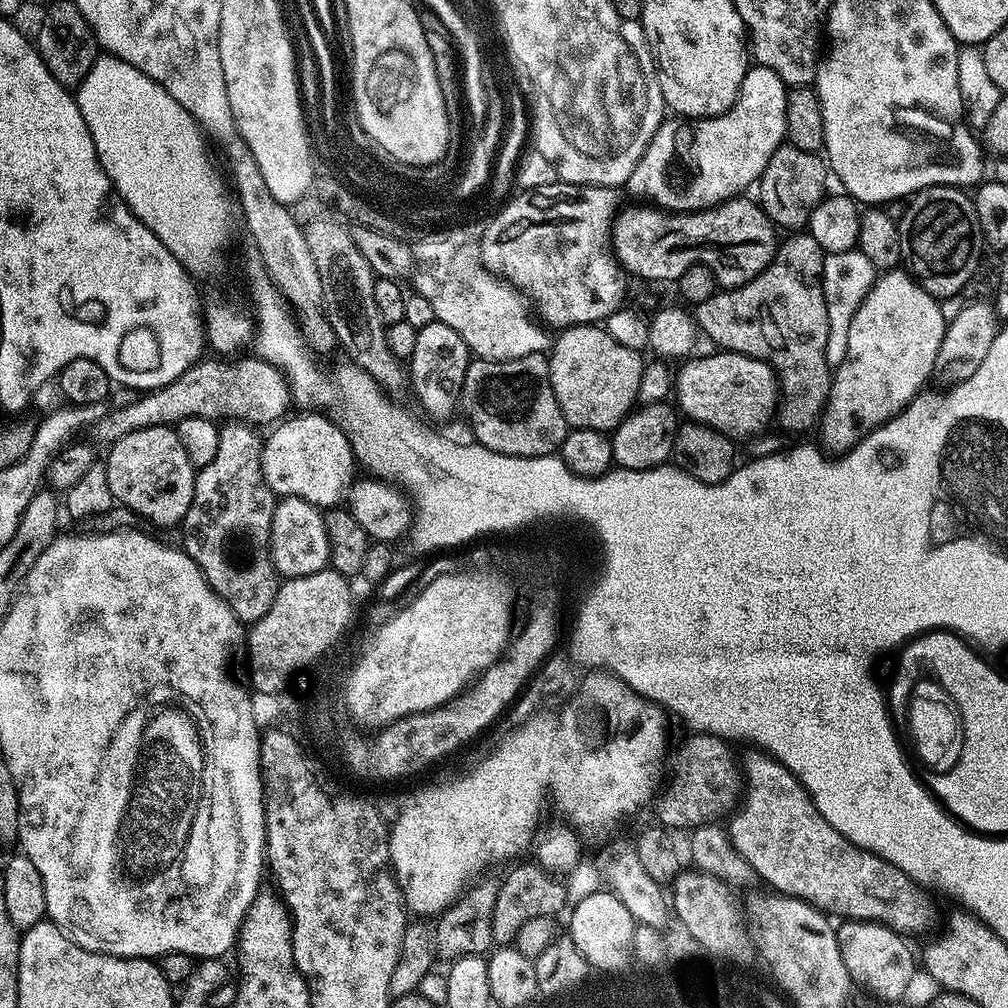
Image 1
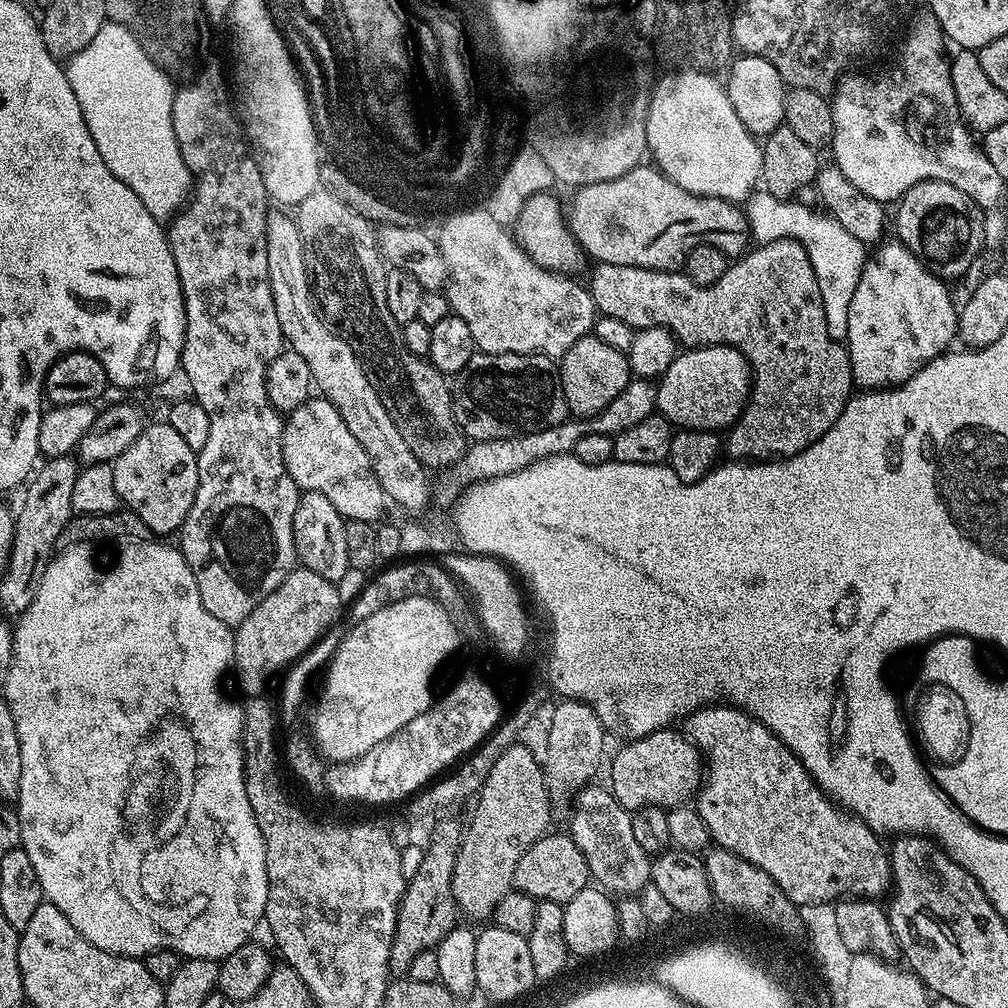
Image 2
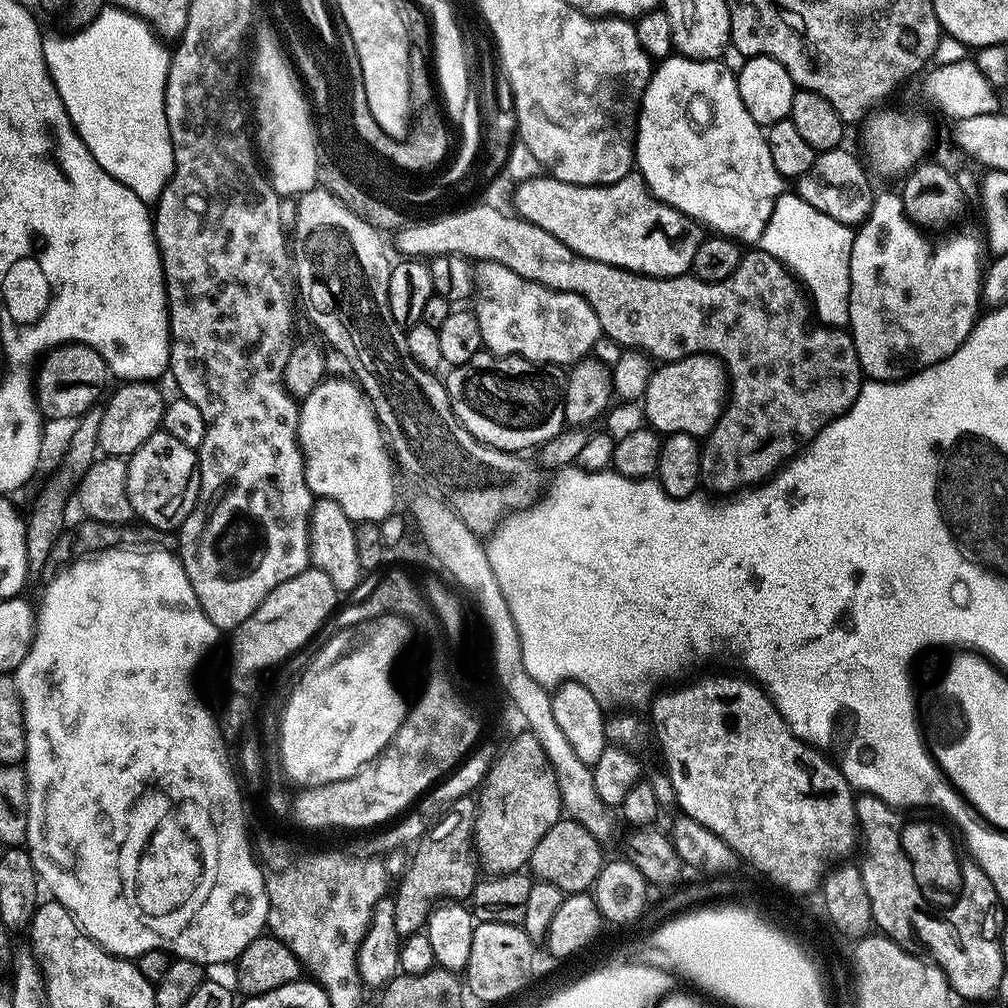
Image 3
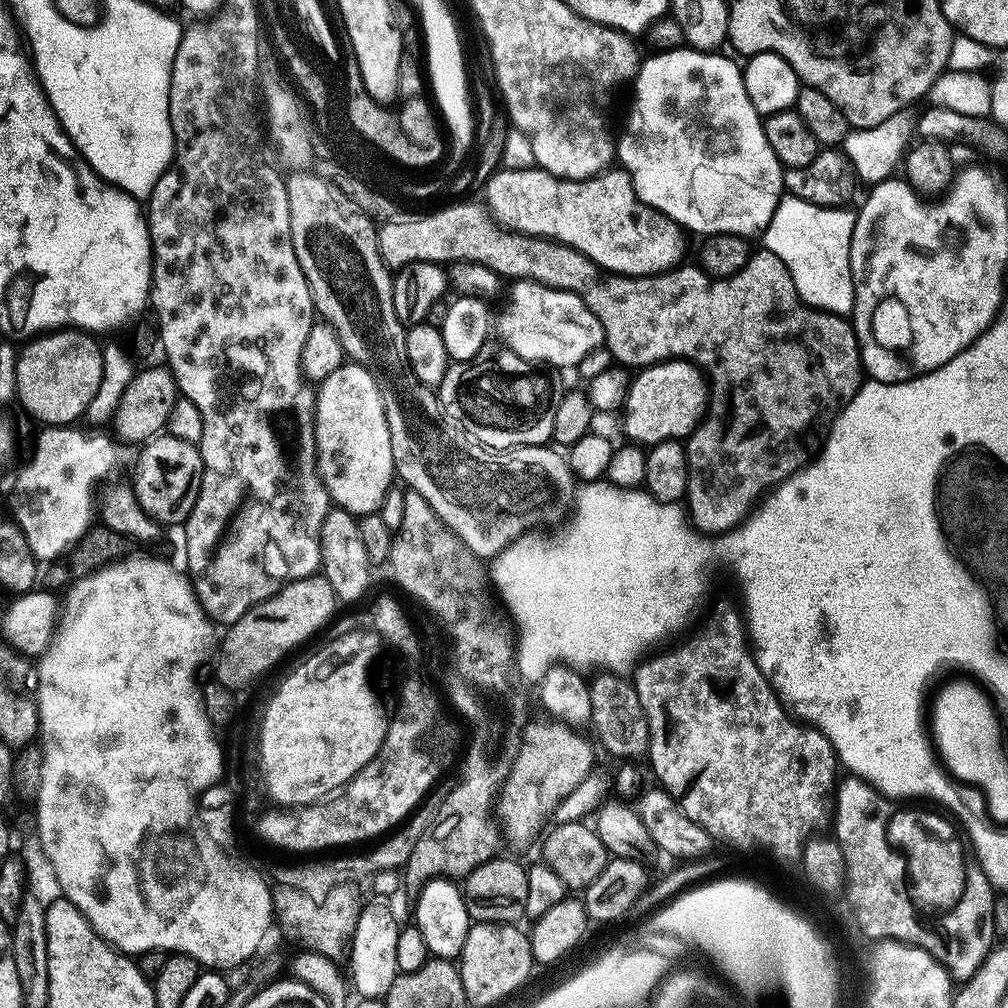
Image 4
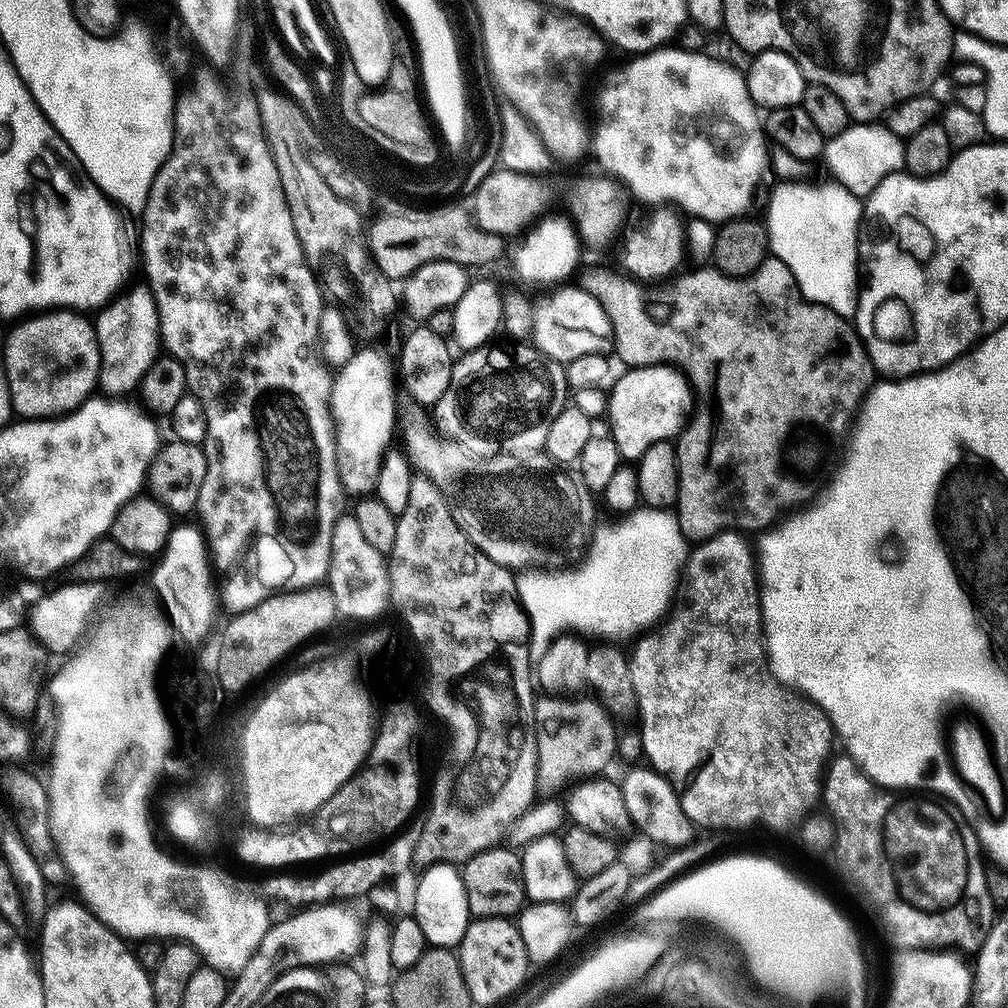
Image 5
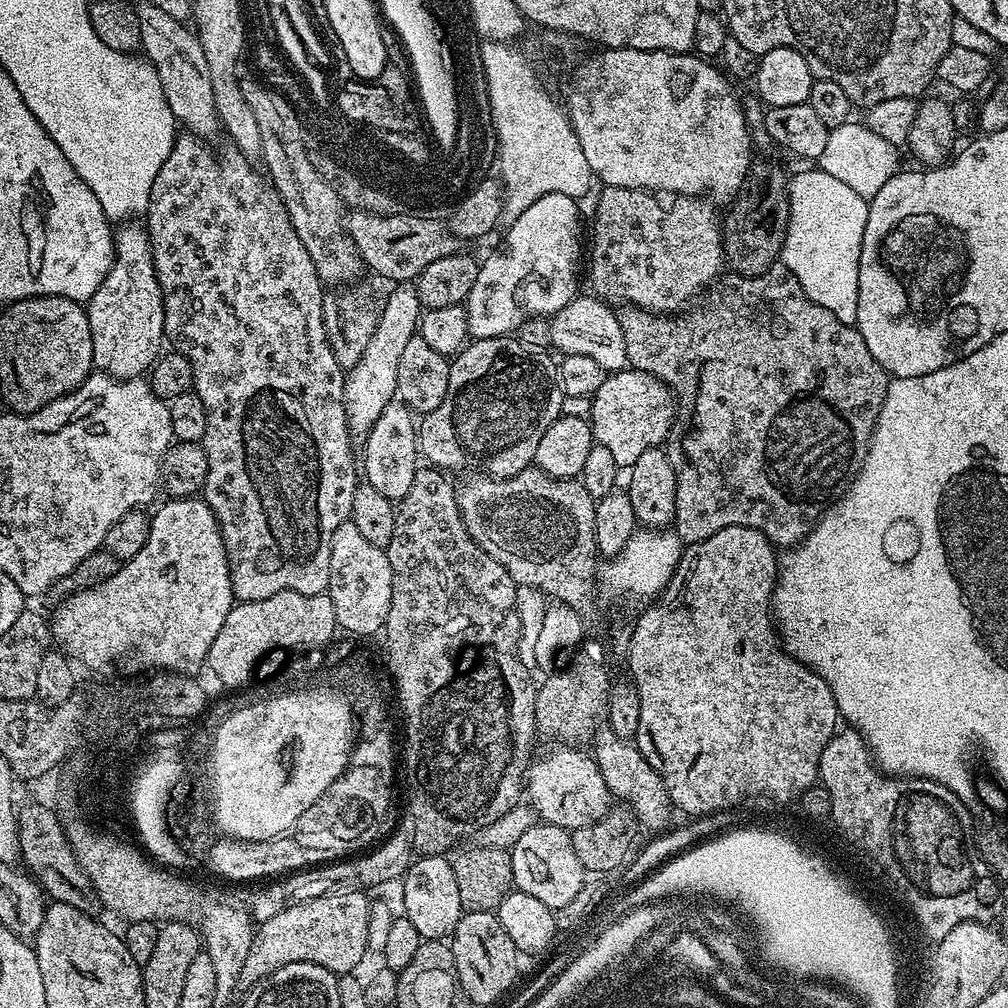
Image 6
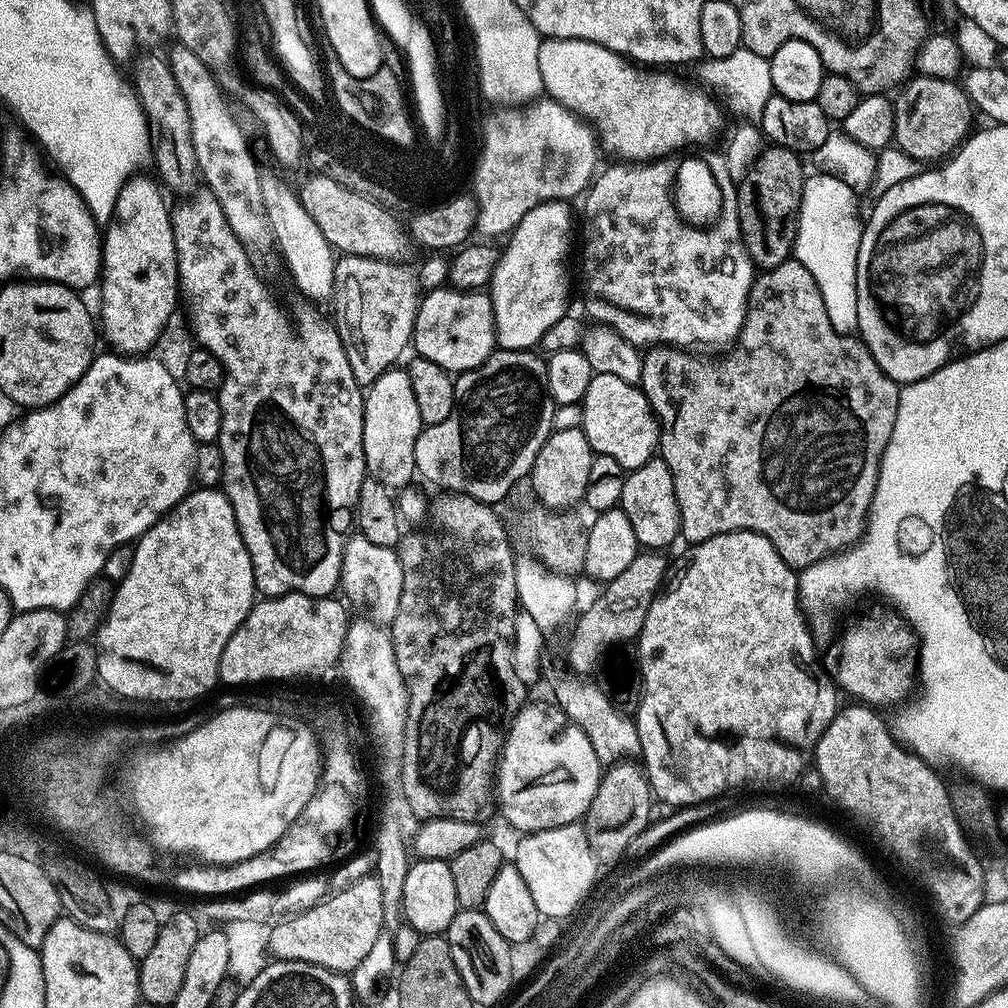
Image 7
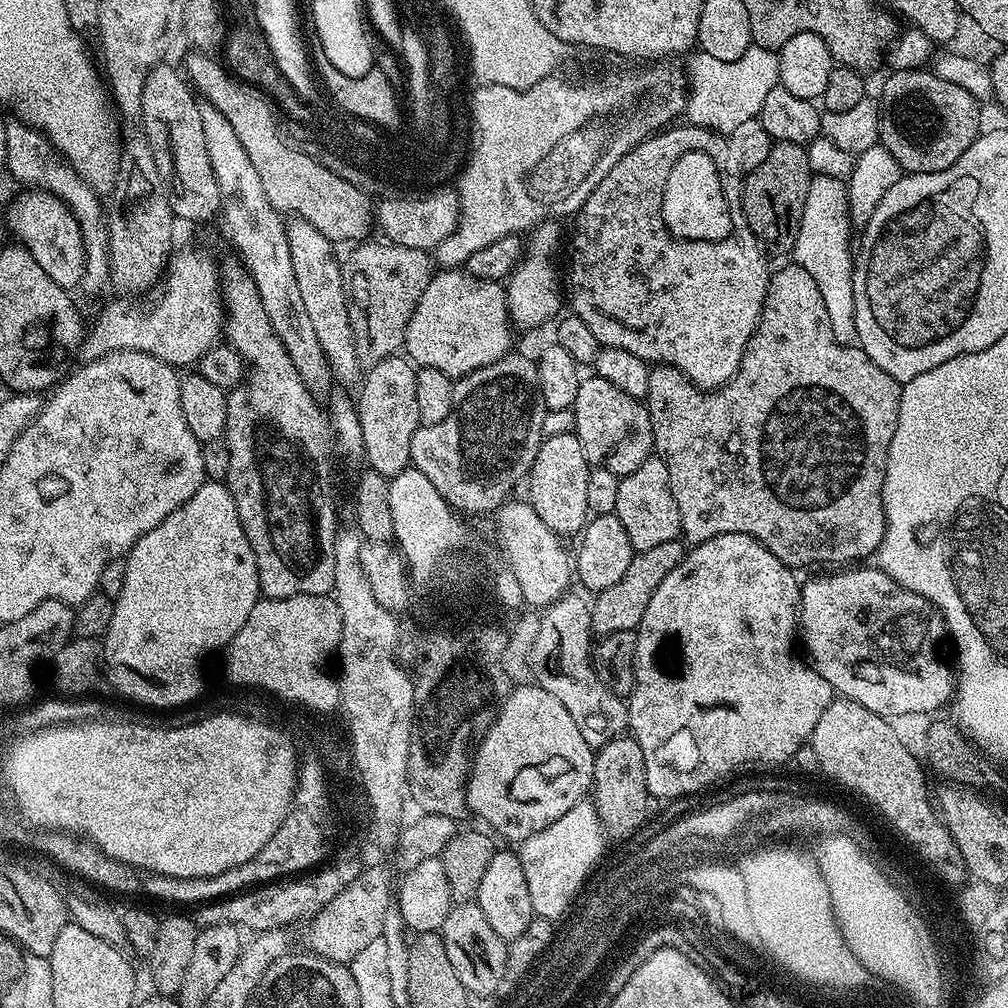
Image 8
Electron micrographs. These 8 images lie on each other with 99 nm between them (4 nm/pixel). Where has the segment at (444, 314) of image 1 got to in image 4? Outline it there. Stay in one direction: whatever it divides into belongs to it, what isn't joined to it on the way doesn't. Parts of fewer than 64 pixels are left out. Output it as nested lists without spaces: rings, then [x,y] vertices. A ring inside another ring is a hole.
[[[512,280],[512,289],[508,292],[508,301],[500,312],[500,317],[495,317],[494,332],[498,335],[499,343],[510,349],[522,358],[541,364],[547,364],[557,370],[564,368],[575,369],[590,354],[590,350],[604,344],[604,331],[598,318],[573,292],[563,292],[557,288],[547,288],[536,280]]]

